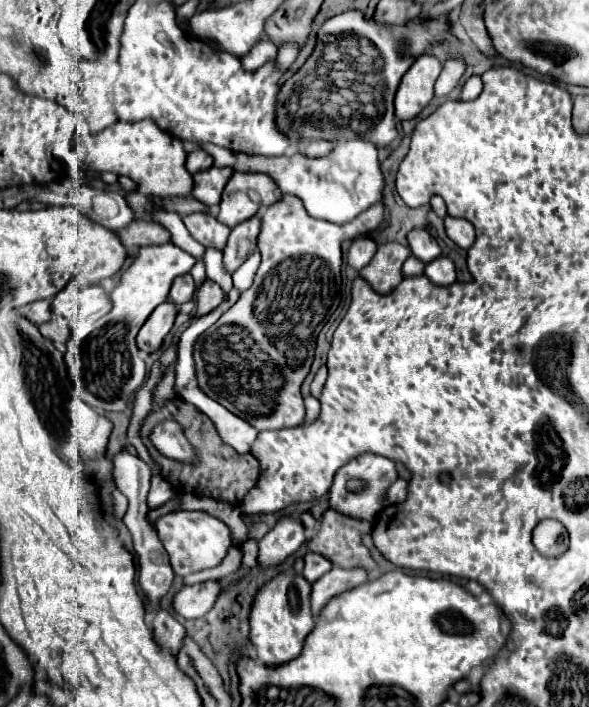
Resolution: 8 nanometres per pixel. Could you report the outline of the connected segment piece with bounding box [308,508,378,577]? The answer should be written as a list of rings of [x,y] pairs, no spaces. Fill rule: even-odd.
[[[328,509],[320,519],[320,527],[316,537],[310,541],[310,549],[328,557],[334,565],[350,569],[350,567],[364,567],[370,571],[372,577],[378,577],[378,567],[370,557],[368,548],[364,547],[358,529],[353,522],[345,520],[344,515]]]

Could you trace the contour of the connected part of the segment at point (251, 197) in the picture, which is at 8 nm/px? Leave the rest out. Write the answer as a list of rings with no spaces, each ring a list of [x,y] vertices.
[[[234,173],[222,193],[218,221],[234,229],[234,225],[256,215],[260,205],[276,201],[278,187],[272,177],[266,173]]]

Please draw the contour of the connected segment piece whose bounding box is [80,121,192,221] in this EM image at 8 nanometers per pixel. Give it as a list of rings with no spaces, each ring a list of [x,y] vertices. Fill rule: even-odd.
[[[116,121],[110,125],[110,129],[104,129],[88,143],[84,143],[80,161],[84,169],[94,169],[94,171],[112,171],[118,175],[126,175],[132,181],[136,181],[138,191],[128,195],[128,205],[136,211],[136,219],[148,219],[150,221],[150,211],[156,209],[150,203],[150,195],[158,197],[170,197],[170,195],[180,195],[188,197],[192,191],[192,175],[186,171],[186,151],[184,145],[178,137],[172,137],[170,133],[164,133],[158,125],[152,125],[152,121]]]

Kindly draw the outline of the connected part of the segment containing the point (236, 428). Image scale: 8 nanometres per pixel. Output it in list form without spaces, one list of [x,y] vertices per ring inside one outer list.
[[[196,383],[188,385],[188,389],[184,389],[184,393],[180,393],[180,397],[184,401],[196,405],[202,413],[206,413],[212,419],[212,423],[216,425],[216,431],[220,433],[224,443],[234,447],[238,453],[250,453],[250,447],[258,435],[258,431],[250,423],[246,423],[238,415],[230,413],[226,407],[218,405]]]

